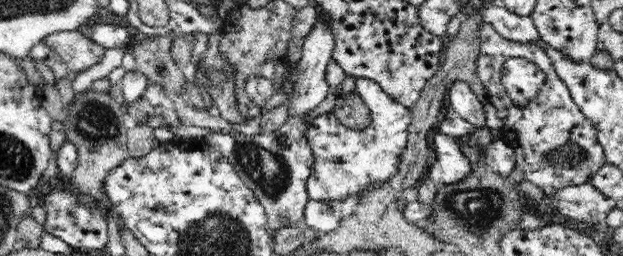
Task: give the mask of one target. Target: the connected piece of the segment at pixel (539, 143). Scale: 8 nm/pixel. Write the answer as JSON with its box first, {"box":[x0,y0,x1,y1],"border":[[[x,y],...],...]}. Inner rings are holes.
{"box":[475,25,606,201],"border":[[[489,25],[480,26],[479,55],[475,71],[484,84],[489,101],[497,109],[503,123],[503,140],[515,151],[516,163],[526,180],[546,192],[547,201],[554,201],[558,191],[590,181],[604,163],[606,156],[593,122],[582,113],[570,90],[558,77],[547,53],[532,43],[510,41],[498,36]],[[510,57],[526,57],[533,61],[547,77],[539,94],[523,108],[508,100],[506,88],[500,82],[500,70]]]}

